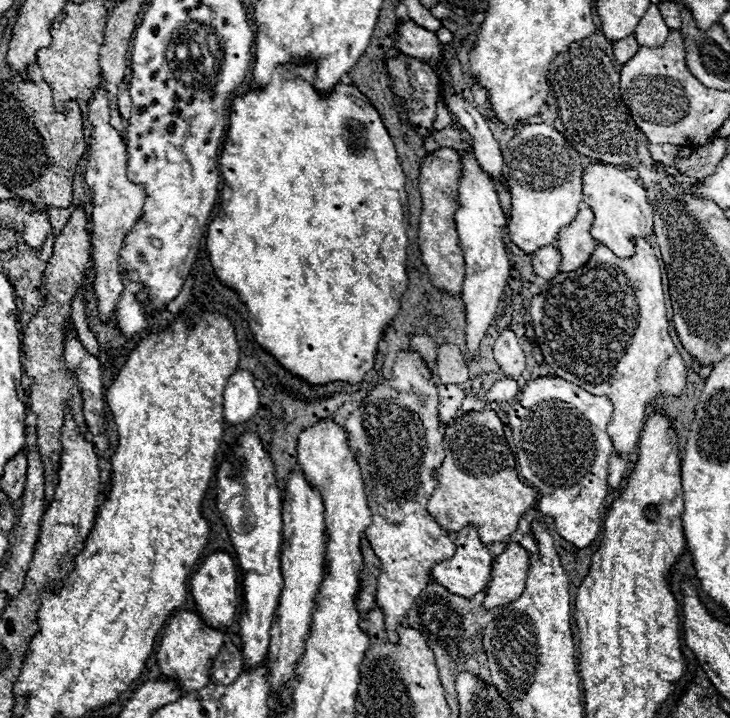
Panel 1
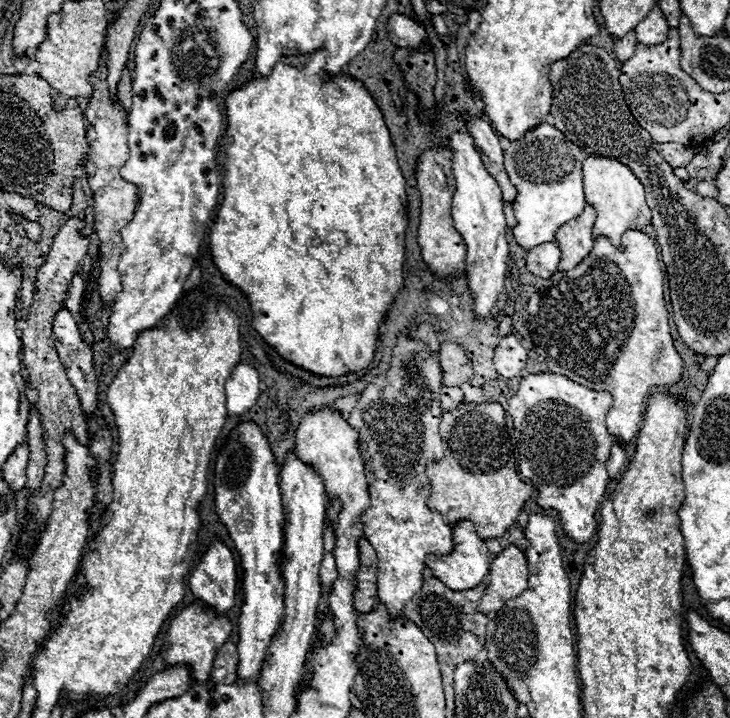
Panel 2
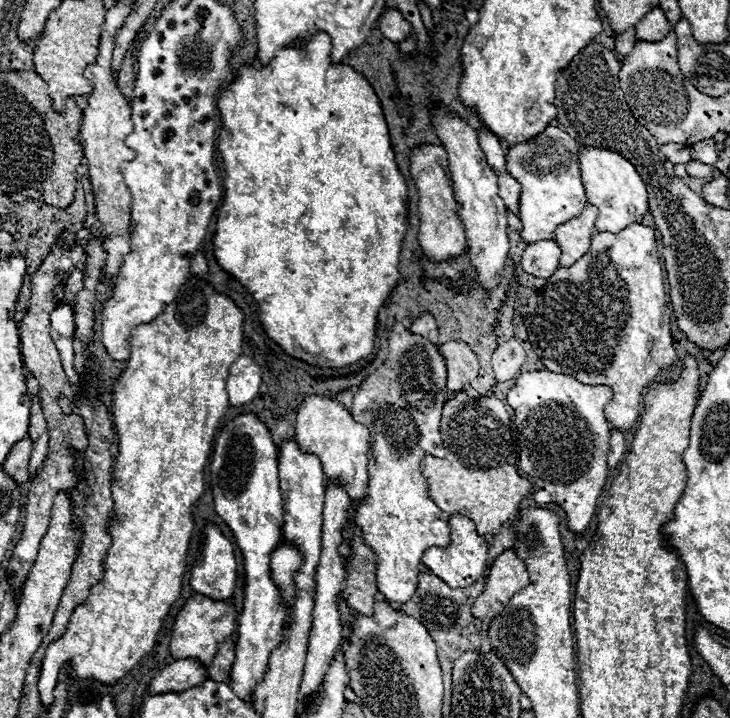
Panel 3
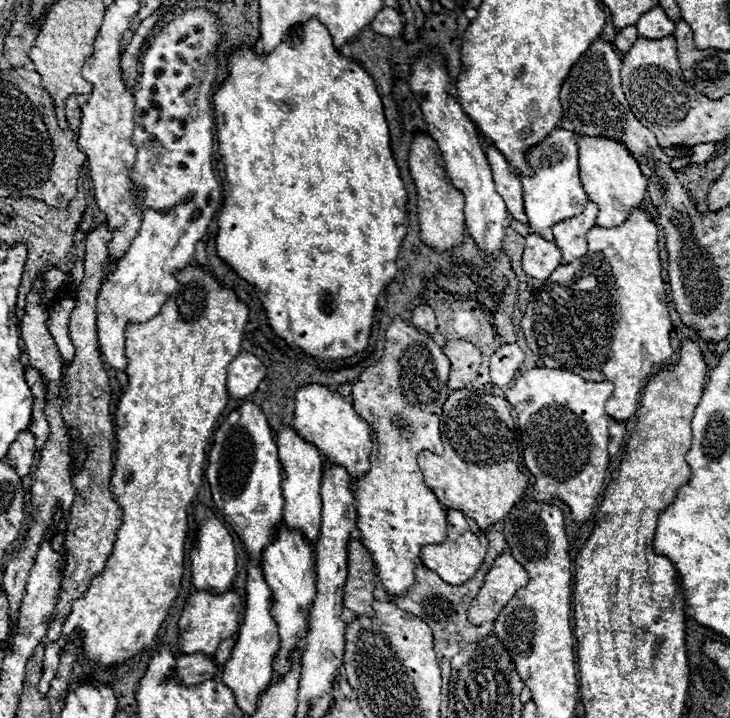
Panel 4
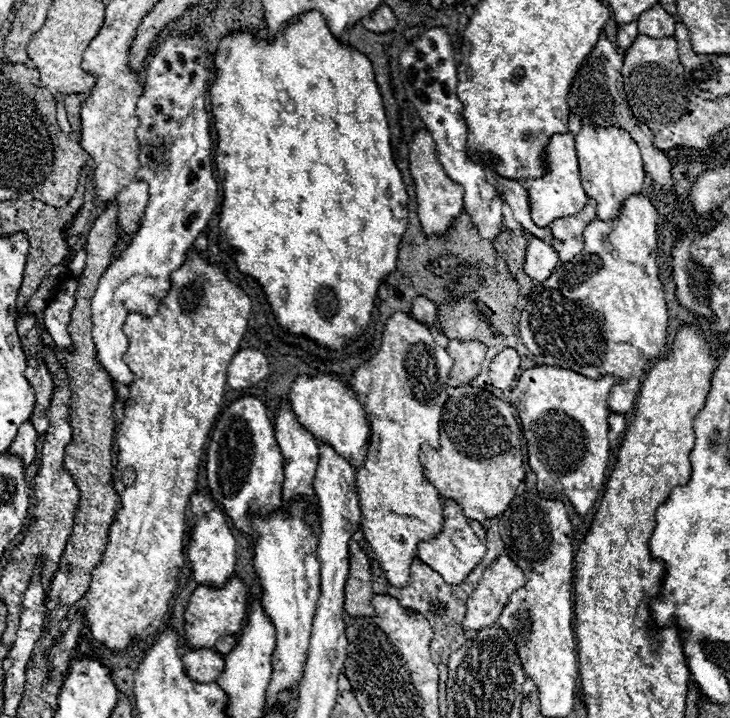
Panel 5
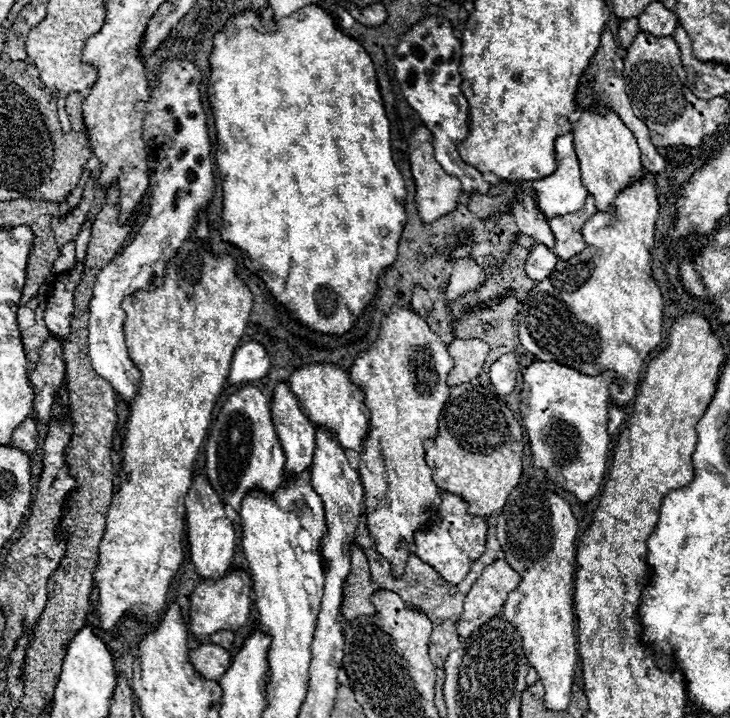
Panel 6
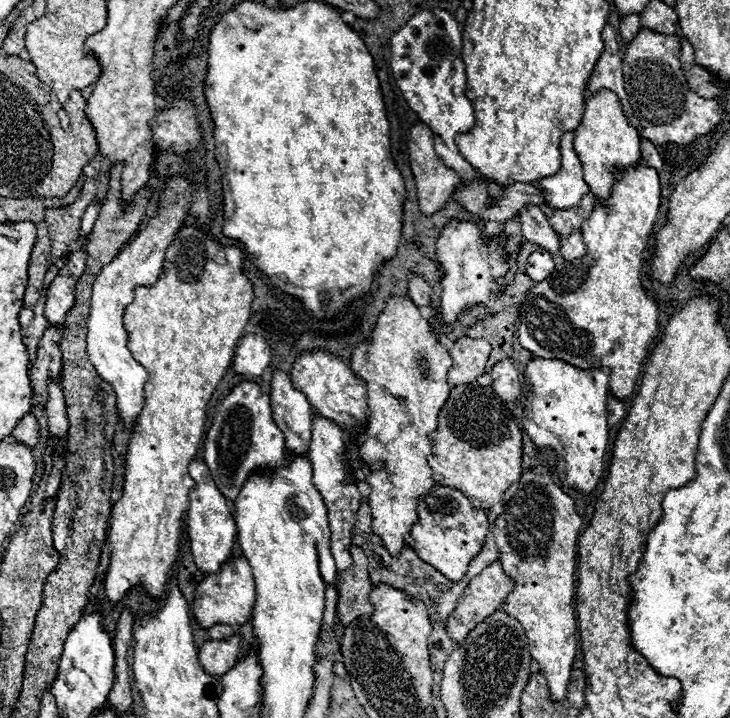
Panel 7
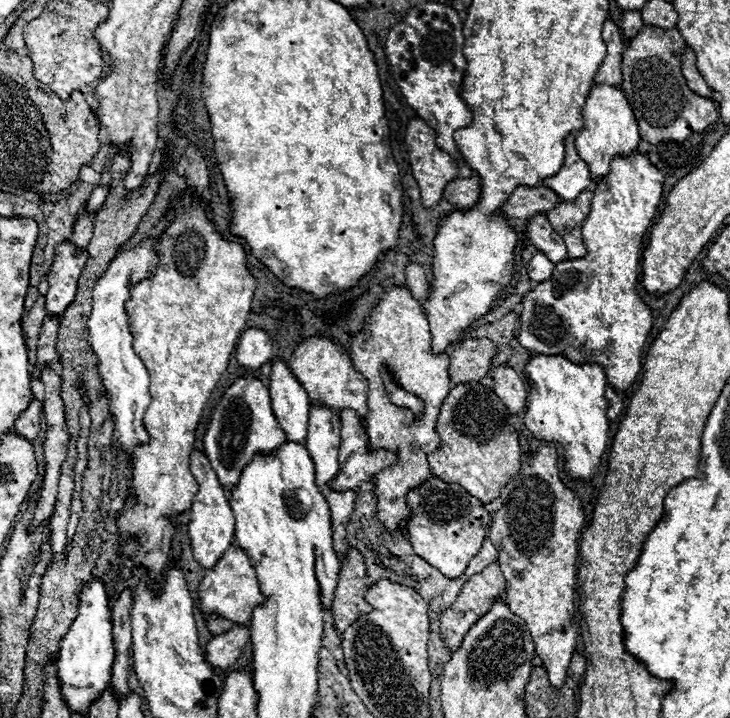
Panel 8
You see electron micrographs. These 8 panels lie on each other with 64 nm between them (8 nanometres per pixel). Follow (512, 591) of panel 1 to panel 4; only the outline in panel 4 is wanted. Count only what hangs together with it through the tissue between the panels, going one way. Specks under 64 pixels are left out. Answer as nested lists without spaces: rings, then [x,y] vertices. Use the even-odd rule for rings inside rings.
[[[508,552],[500,554],[484,576],[480,594],[476,594],[468,608],[468,622],[474,626],[494,622],[498,612],[508,604],[508,600],[512,600],[516,590],[524,588],[526,584],[528,576],[524,566],[516,562]]]

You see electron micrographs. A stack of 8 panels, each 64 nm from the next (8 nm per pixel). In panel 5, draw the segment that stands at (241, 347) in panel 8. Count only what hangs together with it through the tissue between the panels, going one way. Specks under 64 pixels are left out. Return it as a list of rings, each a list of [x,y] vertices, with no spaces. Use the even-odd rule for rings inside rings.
[[[242,348],[228,366],[228,386],[234,390],[246,390],[268,376],[268,360],[256,348]]]

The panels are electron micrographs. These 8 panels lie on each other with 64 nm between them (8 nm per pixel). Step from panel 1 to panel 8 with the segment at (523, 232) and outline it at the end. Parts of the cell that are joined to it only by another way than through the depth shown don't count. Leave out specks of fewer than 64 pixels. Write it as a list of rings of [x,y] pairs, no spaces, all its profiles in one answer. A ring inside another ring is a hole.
[[[566,136],[566,158],[558,174],[544,180],[544,186],[552,188],[562,202],[574,200],[580,192],[592,190],[592,178],[586,162],[576,152],[576,136]]]

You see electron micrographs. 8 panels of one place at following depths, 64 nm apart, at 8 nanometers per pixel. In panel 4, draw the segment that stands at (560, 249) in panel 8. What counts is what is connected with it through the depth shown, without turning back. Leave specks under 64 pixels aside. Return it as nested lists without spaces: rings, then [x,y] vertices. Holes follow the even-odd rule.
[[[488,144],[486,148],[486,156],[492,168],[492,176],[496,182],[496,190],[500,192],[500,196],[506,202],[508,212],[522,224],[528,224],[528,216],[524,212],[524,192],[522,192],[522,184],[518,180],[516,174],[512,174],[510,164],[506,162],[506,158],[492,146]]]

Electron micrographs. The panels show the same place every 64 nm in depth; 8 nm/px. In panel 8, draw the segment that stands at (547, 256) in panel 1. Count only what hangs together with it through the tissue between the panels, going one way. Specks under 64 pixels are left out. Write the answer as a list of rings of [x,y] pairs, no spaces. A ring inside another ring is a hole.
[[[538,252],[538,254],[528,262],[528,276],[530,276],[530,280],[534,280],[534,282],[544,282],[544,280],[548,280],[550,274],[552,274],[552,270],[554,270],[554,264],[552,264],[542,252]]]

